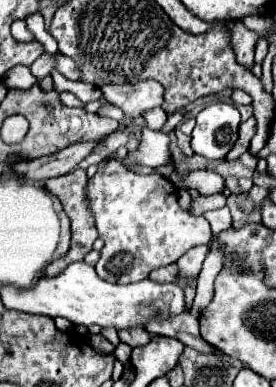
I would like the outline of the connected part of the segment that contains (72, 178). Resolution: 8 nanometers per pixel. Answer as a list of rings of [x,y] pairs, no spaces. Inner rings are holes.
[[[71,170],[69,174],[65,174],[65,176],[61,176],[61,178],[51,178],[51,180],[47,180],[43,186],[45,186],[45,190],[49,190],[53,196],[57,196],[57,198],[61,200],[63,210],[67,212],[67,216],[69,216],[71,221],[72,235],[69,252],[67,252],[63,258],[53,260],[51,266],[49,266],[49,264],[45,266],[45,276],[55,276],[55,274],[57,274],[63,266],[67,266],[69,262],[79,262],[79,260],[83,260],[85,254],[93,248],[93,242],[97,240],[99,234],[97,234],[94,217],[88,208],[87,174],[85,174],[85,170]]]

